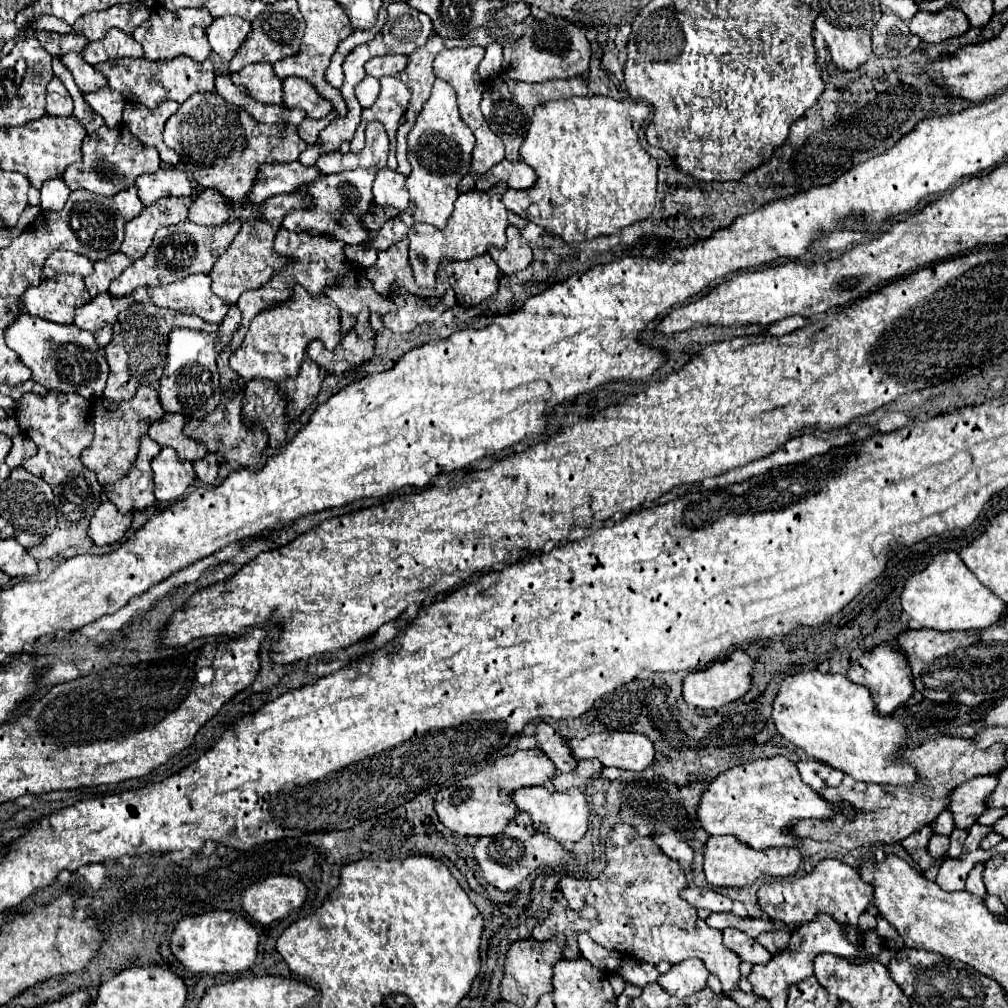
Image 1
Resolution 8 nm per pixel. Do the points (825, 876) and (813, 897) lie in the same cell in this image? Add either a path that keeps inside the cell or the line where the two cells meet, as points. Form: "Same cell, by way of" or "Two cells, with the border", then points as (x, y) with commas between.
Same cell, by way of (811, 884)

